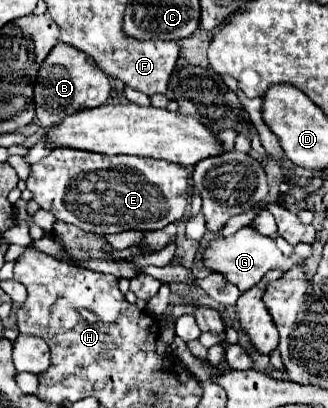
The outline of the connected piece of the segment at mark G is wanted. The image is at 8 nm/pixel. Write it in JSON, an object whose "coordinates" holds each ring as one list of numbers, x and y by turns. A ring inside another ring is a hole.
{"coordinates":[[244,227,238,233,234,233,232,237,220,237,220,235,212,237,202,253,202,263,204,263,204,269,208,269,212,273,222,273,230,283,234,283,244,293,244,291,252,289,254,285,258,285,268,269,280,267,282,271,288,271,292,265,303,261,304,252,306,252,305,245,297,245,292,257,284,257,272,237,264,237,258,231,254,231,252,227]]}

